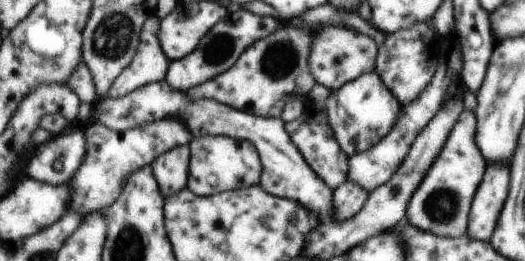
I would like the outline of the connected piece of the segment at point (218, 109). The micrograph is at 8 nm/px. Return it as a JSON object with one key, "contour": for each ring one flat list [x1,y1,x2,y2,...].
{"contour":[[165,80,146,85,145,88,138,89,138,93,133,92,120,99,107,96,104,100,95,102,93,111,94,122,108,126,110,130,125,132,124,129,140,127,152,121,172,117,178,121,186,121,186,125,194,129,194,137,220,135,246,140,258,151,261,167,263,167,259,184,268,193,298,201,300,205,304,205,304,208,314,212,320,221,327,221,333,217,333,189,328,187,306,164,300,151,290,141,281,118,266,118,236,111,212,99,192,101,185,93,170,89]]}

